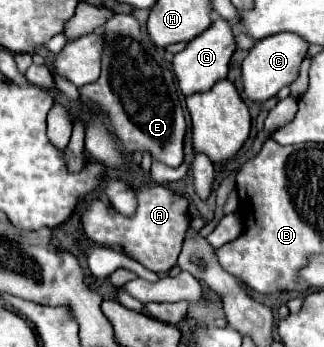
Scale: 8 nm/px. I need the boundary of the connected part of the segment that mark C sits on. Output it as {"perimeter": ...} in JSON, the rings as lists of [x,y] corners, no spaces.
{"perimeter":[[[277,33],[275,37],[257,41],[243,61],[245,95],[253,101],[267,101],[275,97],[283,87],[289,87],[299,77],[299,67],[307,55],[307,49],[307,41],[303,41],[303,37],[295,37],[295,33]]]}

